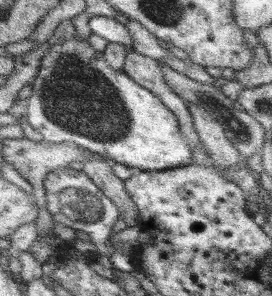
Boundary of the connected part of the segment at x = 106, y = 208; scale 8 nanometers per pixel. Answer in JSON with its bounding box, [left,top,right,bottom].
[43,167,135,272]

